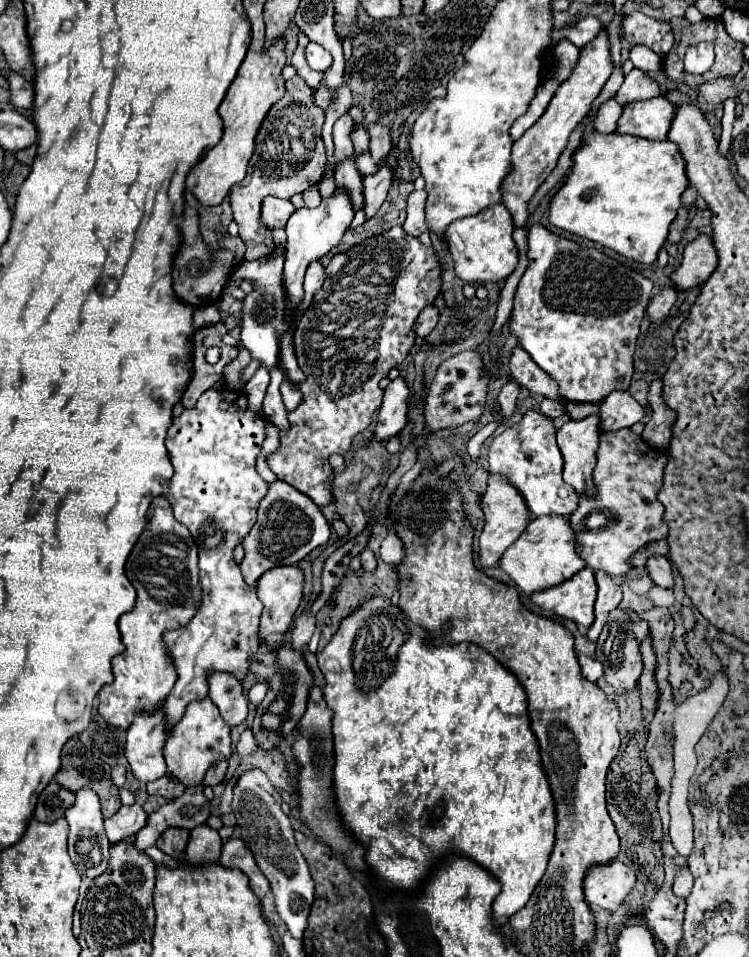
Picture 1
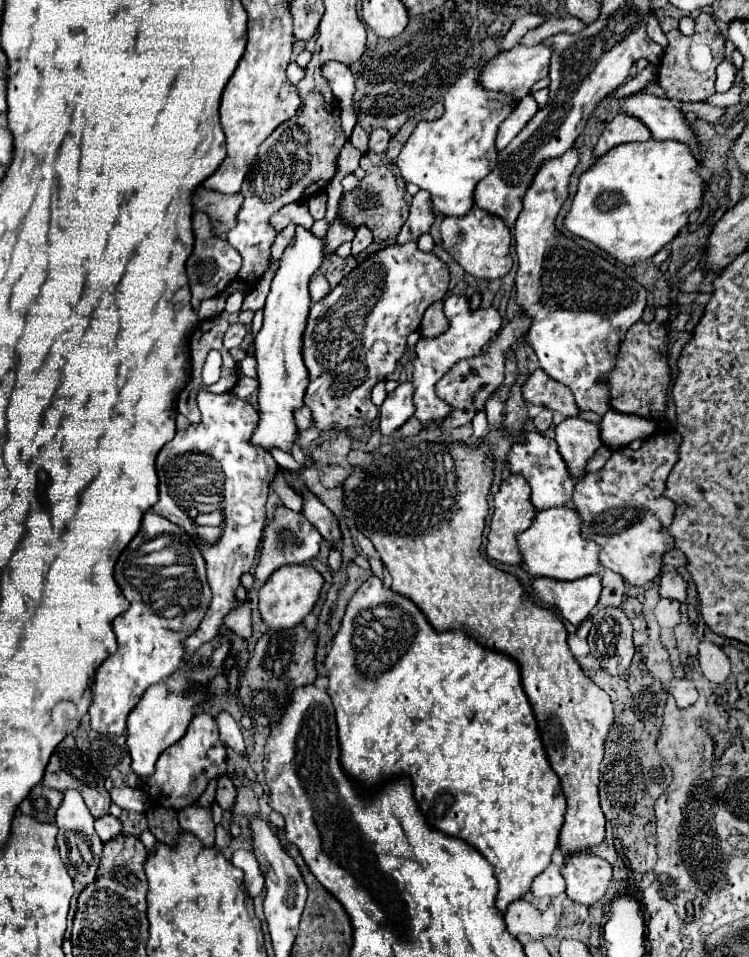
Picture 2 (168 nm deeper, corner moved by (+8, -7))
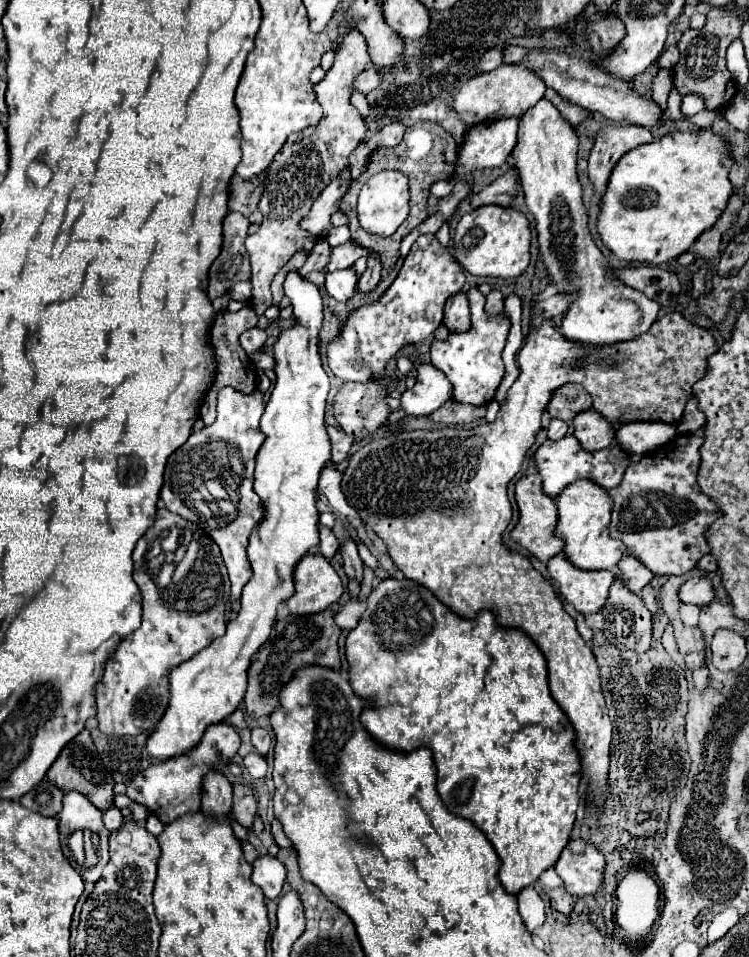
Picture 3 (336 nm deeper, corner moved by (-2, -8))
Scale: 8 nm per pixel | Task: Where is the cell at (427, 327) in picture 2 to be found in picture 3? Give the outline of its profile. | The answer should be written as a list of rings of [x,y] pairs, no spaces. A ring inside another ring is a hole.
[[[457,292],[455,296],[449,298],[449,302],[445,304],[445,318],[443,324],[449,328],[449,332],[465,332],[469,330],[471,322],[469,322],[469,302],[467,302],[467,294],[465,292]]]

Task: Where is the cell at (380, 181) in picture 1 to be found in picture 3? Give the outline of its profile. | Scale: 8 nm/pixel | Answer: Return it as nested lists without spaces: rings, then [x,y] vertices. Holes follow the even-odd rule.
[[[371,252],[371,254],[369,254],[367,270],[365,270],[365,272],[361,274],[361,278],[359,278],[359,288],[361,288],[365,294],[369,294],[369,292],[373,292],[373,290],[377,288],[379,280],[381,280],[381,262],[379,262],[379,256],[377,256],[375,252]]]

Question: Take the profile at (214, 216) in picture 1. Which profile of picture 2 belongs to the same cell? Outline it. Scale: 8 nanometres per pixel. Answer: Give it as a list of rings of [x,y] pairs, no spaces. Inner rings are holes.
[[[197,187],[193,193],[193,207],[209,215],[213,235],[223,235],[229,227],[235,225],[235,215],[241,207],[241,201],[241,193],[223,195],[203,187]]]

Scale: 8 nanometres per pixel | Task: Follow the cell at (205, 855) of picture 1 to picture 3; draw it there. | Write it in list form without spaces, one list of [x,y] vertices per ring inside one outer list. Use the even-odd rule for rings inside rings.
[[[211,770],[209,774],[205,774],[201,792],[201,810],[205,810],[205,814],[209,816],[211,814],[223,816],[231,812],[231,804],[233,804],[233,786],[229,778],[219,770]]]

